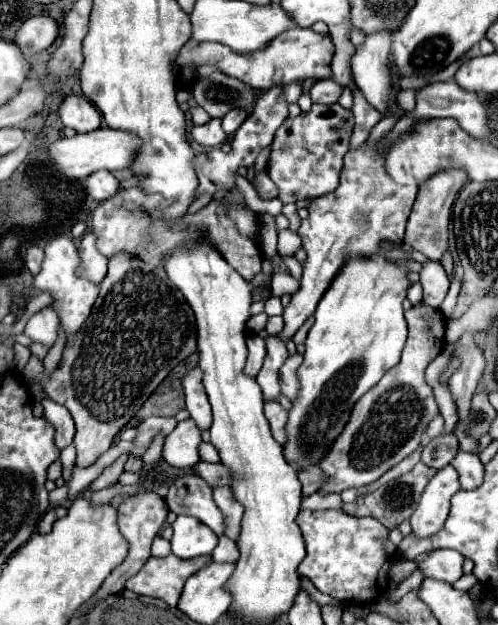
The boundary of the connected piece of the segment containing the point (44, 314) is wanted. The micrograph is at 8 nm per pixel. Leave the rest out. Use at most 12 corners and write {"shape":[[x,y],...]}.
{"shape":[[51,307],[27,321],[25,335],[51,347],[57,339],[57,315]]}

